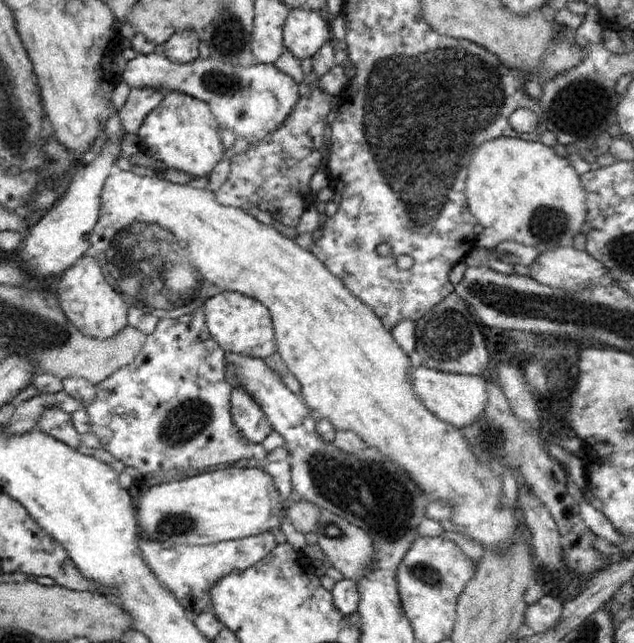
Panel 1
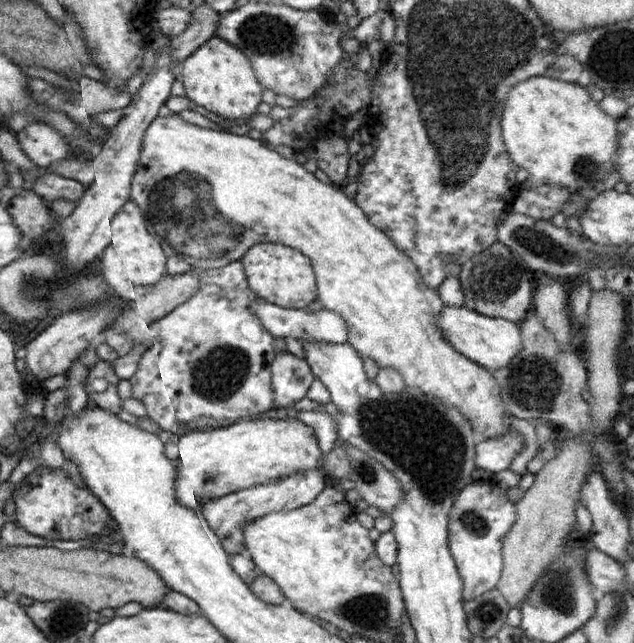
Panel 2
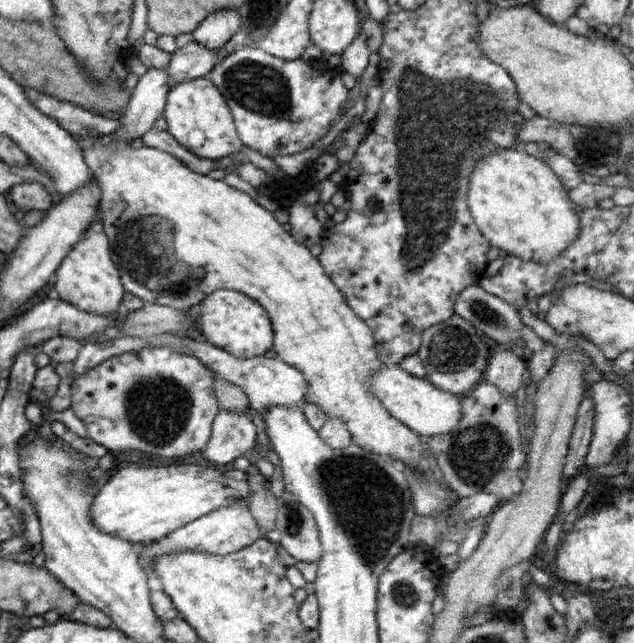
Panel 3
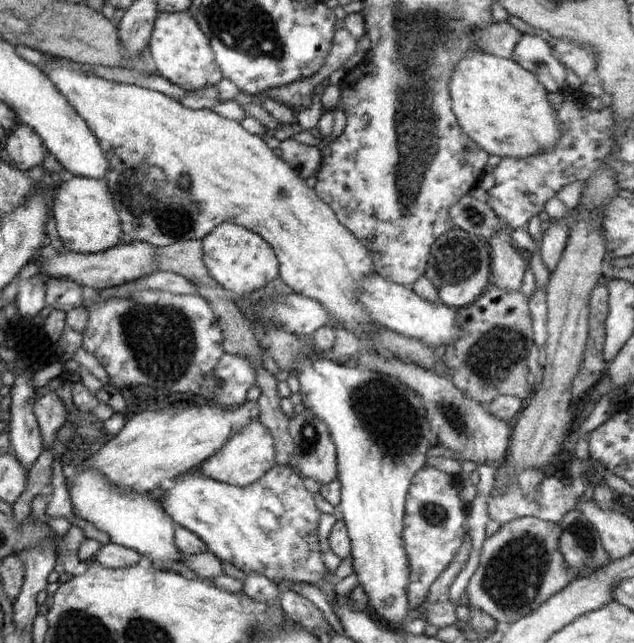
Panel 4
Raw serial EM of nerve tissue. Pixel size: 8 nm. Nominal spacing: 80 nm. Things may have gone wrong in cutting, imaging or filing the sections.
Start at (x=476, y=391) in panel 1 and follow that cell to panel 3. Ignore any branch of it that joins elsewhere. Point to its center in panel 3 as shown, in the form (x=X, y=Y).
(x=417, y=403)

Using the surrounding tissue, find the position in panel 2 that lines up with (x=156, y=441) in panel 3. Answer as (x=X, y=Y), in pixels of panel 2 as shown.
(x=212, y=401)

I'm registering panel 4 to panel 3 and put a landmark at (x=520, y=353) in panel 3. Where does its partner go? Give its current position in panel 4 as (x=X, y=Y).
(x=525, y=260)

